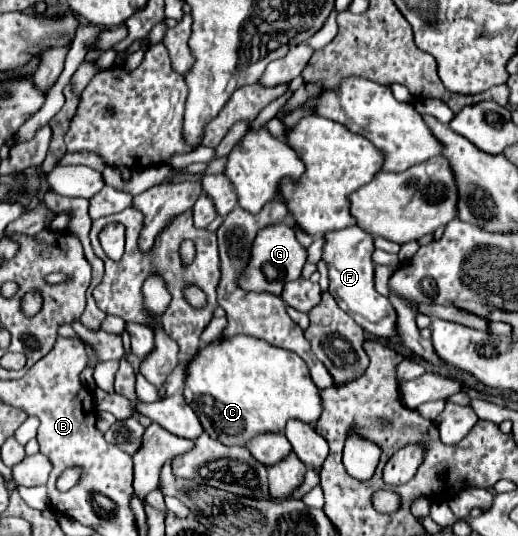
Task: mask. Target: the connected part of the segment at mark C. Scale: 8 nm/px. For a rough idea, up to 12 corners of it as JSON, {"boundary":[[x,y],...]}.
{"boundary":[[243,334],[187,366],[183,394],[225,446],[315,426],[303,358]]}

